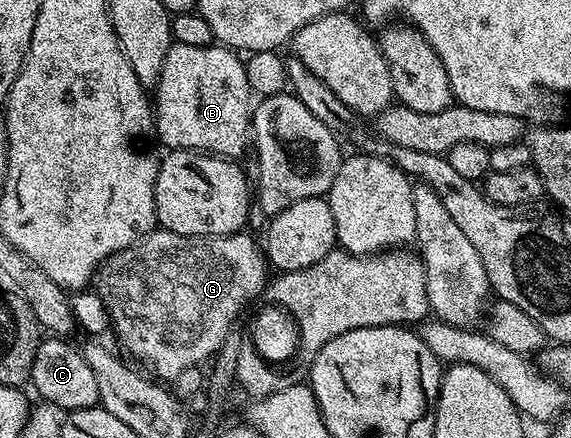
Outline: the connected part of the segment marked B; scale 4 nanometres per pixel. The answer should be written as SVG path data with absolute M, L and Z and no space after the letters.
M172 42L154 91L153 127L157 132L157 139L159 135L160 141L164 143L164 148L176 151L201 151L233 160L238 160L239 154L246 147L248 150L249 136L252 134L253 96L244 60L232 48L222 45L198 47Z

